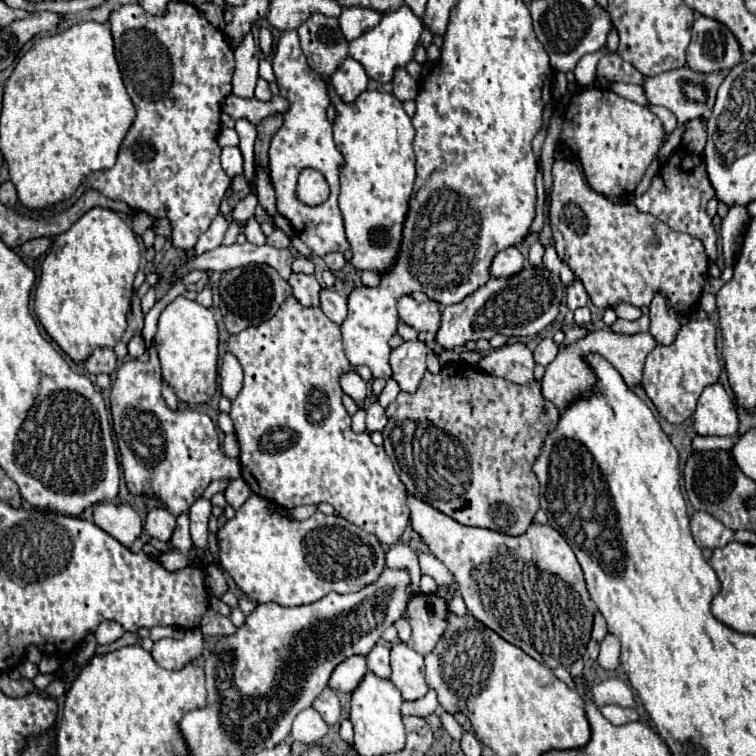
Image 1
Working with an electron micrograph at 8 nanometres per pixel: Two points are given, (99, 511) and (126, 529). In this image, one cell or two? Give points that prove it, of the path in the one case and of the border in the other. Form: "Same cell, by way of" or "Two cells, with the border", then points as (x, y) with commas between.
Same cell, by way of (117, 519)

